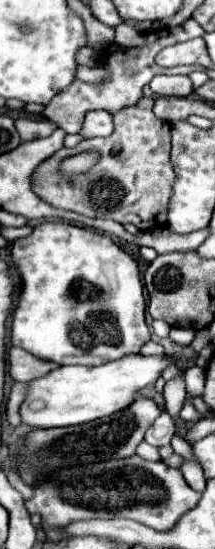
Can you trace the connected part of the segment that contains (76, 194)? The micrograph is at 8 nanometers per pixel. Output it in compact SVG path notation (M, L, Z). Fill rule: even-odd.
M144 97L138 105L132 105L128 109L122 109L120 113L114 113L116 129L110 137L106 139L86 139L74 149L62 149L56 153L52 159L48 159L40 169L36 171L36 193L44 197L50 205L56 205L60 209L70 209L76 213L82 213L86 217L102 217L102 219L114 219L126 223L126 219L136 219L138 229L148 231L148 229L164 229L166 219L168 219L168 203L172 199L172 187L176 181L176 173L170 161L170 123L162 121L154 115L152 111L154 101ZM86 151L96 151L100 157L94 167L90 167L86 173L66 177L60 173L60 163L64 157L72 157L78 153Z

